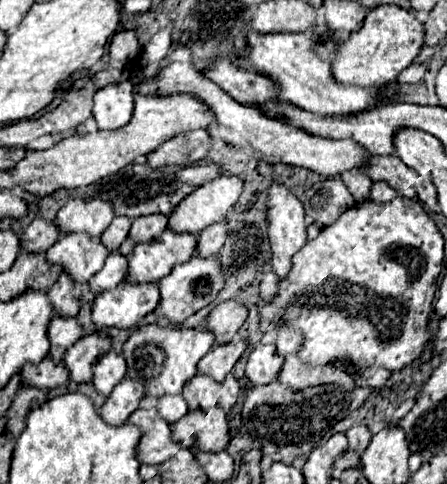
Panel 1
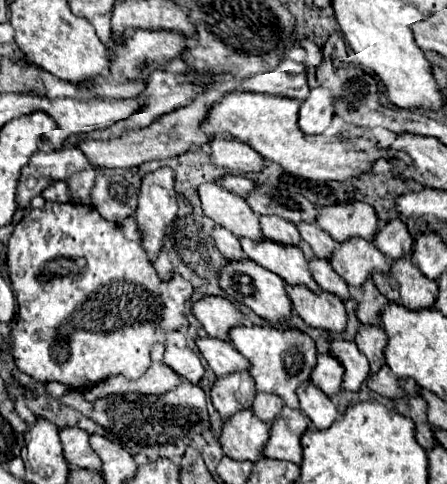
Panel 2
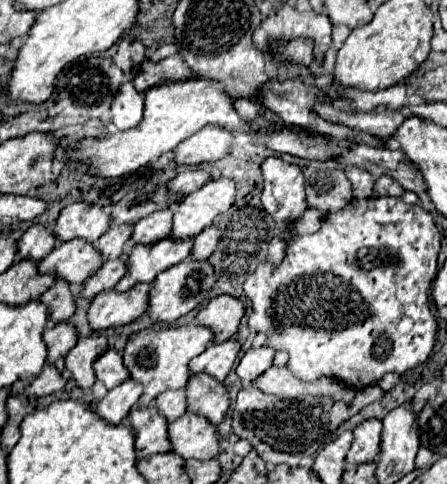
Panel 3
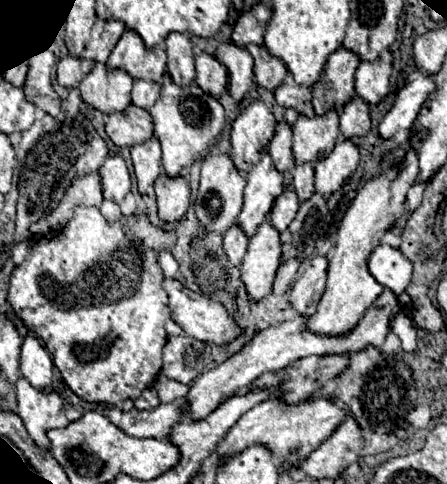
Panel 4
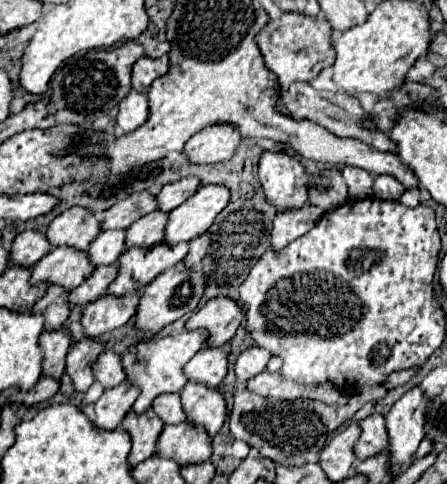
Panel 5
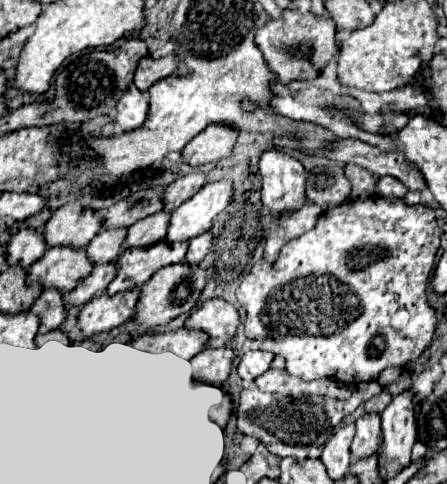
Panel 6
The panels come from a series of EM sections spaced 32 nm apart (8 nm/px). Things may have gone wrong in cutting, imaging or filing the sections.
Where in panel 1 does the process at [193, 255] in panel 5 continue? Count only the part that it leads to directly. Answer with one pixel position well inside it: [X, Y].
[211, 241]

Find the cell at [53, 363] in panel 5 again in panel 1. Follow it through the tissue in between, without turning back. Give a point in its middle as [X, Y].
[66, 331]

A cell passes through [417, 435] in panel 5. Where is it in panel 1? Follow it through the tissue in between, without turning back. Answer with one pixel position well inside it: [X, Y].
[385, 462]

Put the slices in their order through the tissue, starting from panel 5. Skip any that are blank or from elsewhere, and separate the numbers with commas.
5, 6, 3, 2, 4, 1

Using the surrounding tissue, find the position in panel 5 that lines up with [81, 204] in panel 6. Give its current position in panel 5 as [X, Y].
[85, 205]

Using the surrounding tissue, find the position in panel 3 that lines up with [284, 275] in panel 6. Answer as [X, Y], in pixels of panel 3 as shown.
[289, 270]

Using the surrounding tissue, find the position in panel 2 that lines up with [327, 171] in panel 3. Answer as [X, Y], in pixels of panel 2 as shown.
[115, 177]

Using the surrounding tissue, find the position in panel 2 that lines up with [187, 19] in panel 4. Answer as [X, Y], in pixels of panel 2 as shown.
[347, 426]

